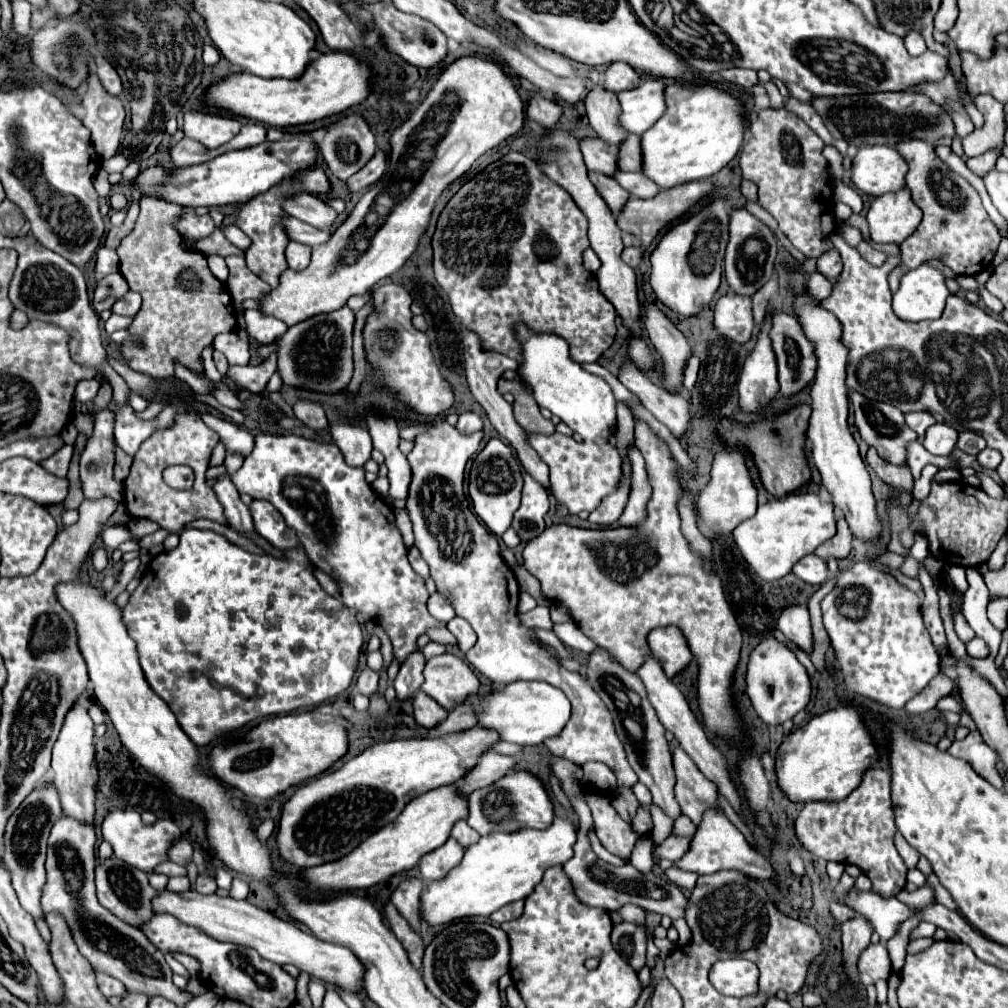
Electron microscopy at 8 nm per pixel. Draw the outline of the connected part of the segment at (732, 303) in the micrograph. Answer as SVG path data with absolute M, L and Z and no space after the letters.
M727 291L715 305L715 327L733 341L747 341L753 331L751 299Z

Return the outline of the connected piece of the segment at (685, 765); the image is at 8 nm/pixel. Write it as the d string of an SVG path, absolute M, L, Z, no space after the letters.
M671 747L673 749L673 769L675 769L675 797L677 803L681 805L681 811L697 825L701 821L701 813L711 807L717 805L717 785L713 785L713 781L709 781L699 769L697 765L693 765L693 759L679 747Z

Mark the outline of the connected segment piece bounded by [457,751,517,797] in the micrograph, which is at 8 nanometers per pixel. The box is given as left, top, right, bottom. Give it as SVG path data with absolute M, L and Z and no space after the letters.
M487 751L481 755L481 761L477 761L477 765L457 783L457 793L469 795L475 789L487 787L491 783L495 783L497 779L501 779L505 773L509 773L509 769L517 763L515 757L505 757L505 755L497 755L493 751Z

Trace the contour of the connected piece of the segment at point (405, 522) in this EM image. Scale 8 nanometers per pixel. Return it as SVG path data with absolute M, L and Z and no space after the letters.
M393 509L393 513L395 513L395 525L397 525L397 529L399 529L401 535L403 535L405 547L411 549L411 545L413 545L413 533L411 533L409 515L407 515L407 511L403 511L403 509Z

